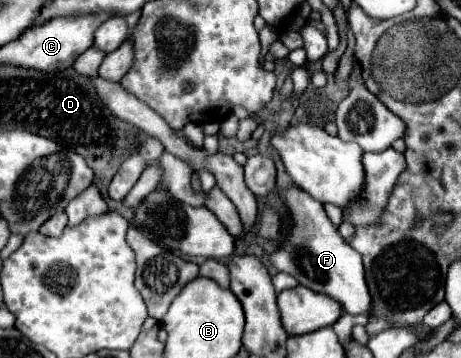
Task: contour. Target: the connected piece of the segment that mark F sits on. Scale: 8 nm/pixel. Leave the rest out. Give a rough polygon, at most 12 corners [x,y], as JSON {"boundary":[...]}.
{"boundary":[[280,189],[292,219],[276,271],[370,315],[360,253],[320,201]]}

